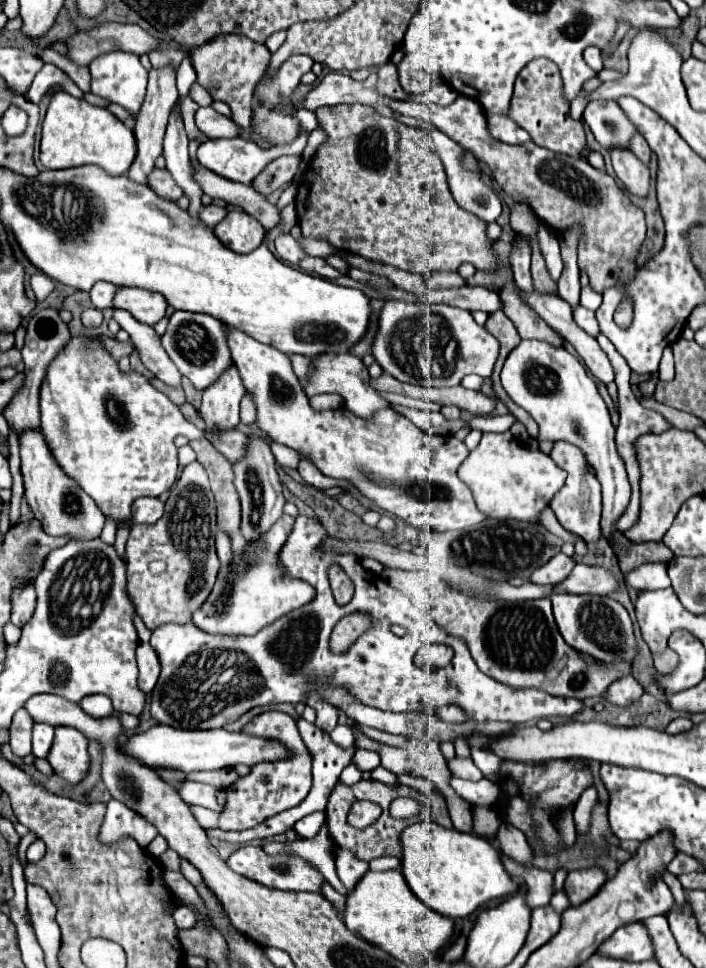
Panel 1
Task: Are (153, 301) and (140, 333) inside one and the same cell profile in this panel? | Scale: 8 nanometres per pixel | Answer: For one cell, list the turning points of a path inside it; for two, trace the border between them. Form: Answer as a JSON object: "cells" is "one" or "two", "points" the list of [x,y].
{"cells":"two","points":[[113,307],[128,310],[133,315],[133,318],[136,318],[139,322],[148,324],[149,326],[153,326]]}

